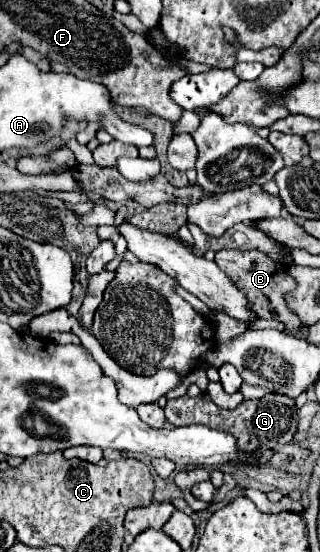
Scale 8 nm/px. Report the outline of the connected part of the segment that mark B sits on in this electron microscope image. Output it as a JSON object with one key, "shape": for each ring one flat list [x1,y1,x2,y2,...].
{"shape":[[219,250,215,254,215,262,217,266,235,282,235,286,247,296,251,310,259,316,259,318,267,318,267,320,279,320,285,324,287,332,295,332,295,330,303,330,303,324,299,322,299,318,289,312,289,308,285,306,285,298,283,294,295,288,295,280,291,276,287,276,285,266,283,264,275,264,269,256,265,256,263,252,255,250,247,250,247,252,235,252,235,250]]}

